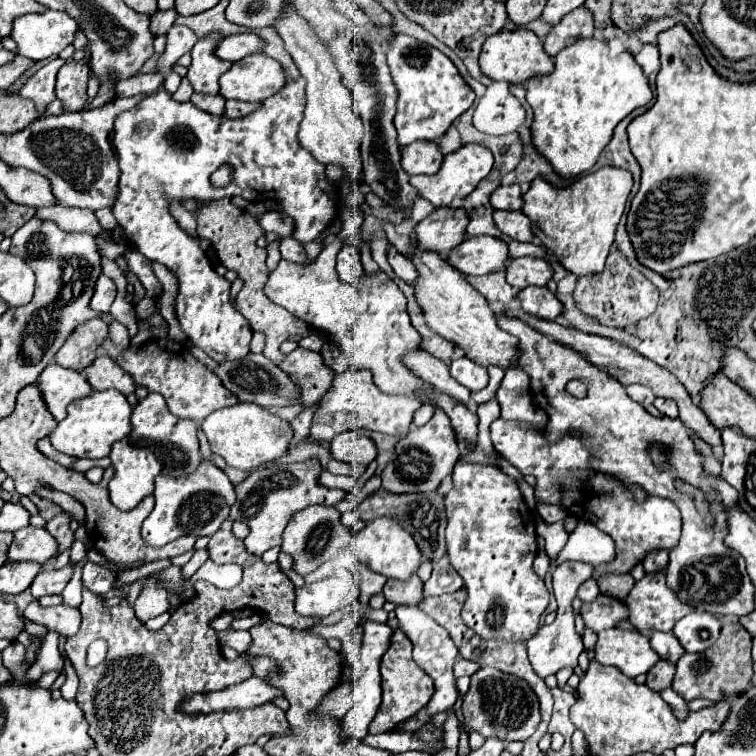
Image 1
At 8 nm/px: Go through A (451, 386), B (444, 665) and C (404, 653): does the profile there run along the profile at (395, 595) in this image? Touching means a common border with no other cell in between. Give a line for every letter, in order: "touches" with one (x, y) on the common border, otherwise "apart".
A: apart
B: touches (407, 606)
C: apart

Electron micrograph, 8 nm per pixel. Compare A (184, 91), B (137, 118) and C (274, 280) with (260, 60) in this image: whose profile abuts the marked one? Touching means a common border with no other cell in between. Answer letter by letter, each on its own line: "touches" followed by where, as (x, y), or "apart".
A: apart
B: touches (274, 93)
C: apart

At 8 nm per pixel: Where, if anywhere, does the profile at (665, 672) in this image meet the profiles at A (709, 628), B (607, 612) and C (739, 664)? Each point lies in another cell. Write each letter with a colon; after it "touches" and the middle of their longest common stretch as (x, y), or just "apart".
A: apart
B: apart
C: touches (673, 675)

